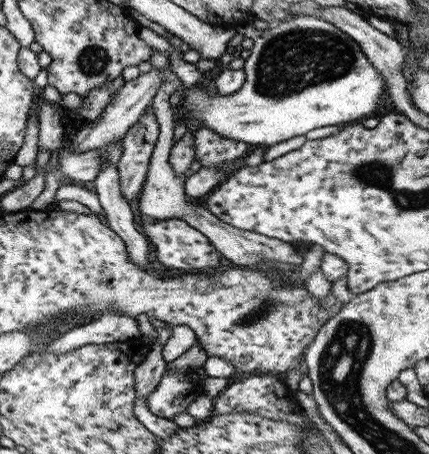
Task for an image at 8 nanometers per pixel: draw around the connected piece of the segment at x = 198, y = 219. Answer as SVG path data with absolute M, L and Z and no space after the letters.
M153 49L148 61L152 68L161 74L162 82L158 84L158 90L156 90L154 96L150 98L149 103L151 109L154 111L156 123L158 123L158 137L156 138L156 144L154 144L152 154L150 154L146 177L141 185L142 190L138 195L137 202L140 214L148 215L148 217L153 217L157 220L182 219L186 225L190 225L190 227L193 227L196 231L200 231L202 235L205 235L208 241L216 248L216 251L221 253L228 261L231 261L234 266L241 268L257 267L260 260L270 260L272 262L294 264L299 267L304 258L304 252L294 249L290 243L284 243L284 241L274 239L274 237L264 237L264 235L258 235L258 233L252 233L252 231L248 232L236 229L216 219L206 208L202 208L202 206L184 198L183 183L190 174L195 172L197 166L191 165L184 174L176 174L176 172L170 168L170 164L168 164L170 148L173 144L172 131L176 121L173 108L173 96L175 91L184 89L184 83L176 78L169 70L167 71L168 68L166 65L169 65L169 59L166 53Z

